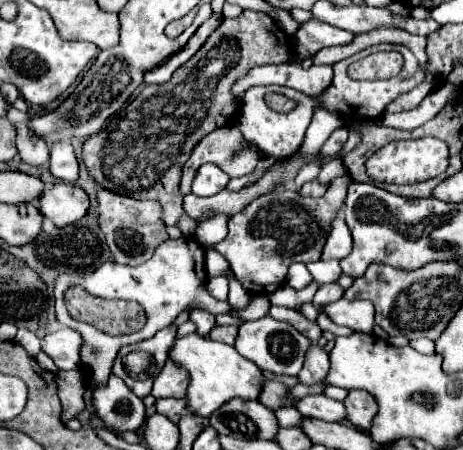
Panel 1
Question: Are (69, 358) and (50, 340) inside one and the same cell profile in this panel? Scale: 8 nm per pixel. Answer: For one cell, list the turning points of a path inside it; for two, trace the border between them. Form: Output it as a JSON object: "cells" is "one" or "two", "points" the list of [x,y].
{"cells":"one","points":[[64,346]]}

